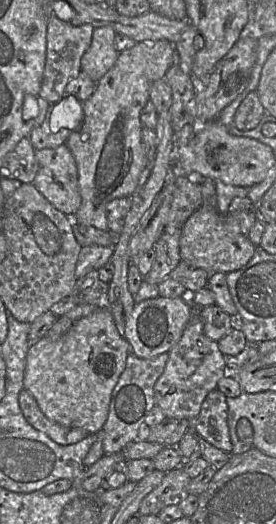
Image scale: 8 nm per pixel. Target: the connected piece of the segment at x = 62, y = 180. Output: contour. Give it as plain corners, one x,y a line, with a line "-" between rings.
62,144
56,148
35,150
35,156
38,162
38,172
32,184
55,208
68,217
73,217
82,202
78,168
73,154
65,144

